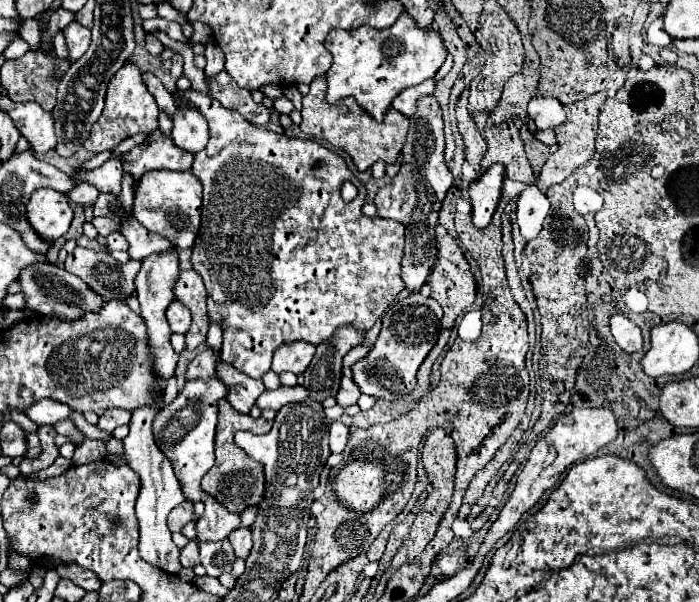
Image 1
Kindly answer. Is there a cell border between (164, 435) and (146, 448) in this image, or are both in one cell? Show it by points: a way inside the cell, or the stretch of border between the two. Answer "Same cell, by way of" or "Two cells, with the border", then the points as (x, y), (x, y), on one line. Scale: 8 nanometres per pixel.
Two cells, with the border (160, 406), (159, 412), (152, 422), (154, 440), (158, 448), (164, 452), (172, 463), (187, 501)

